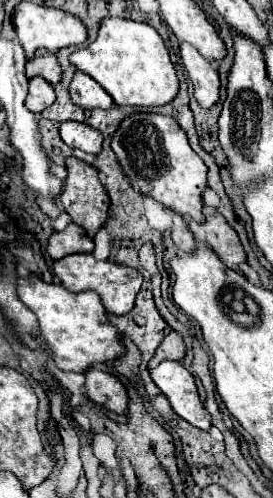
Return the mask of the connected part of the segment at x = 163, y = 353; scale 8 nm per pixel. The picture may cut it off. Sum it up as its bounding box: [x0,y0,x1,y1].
[149,331,185,369]

